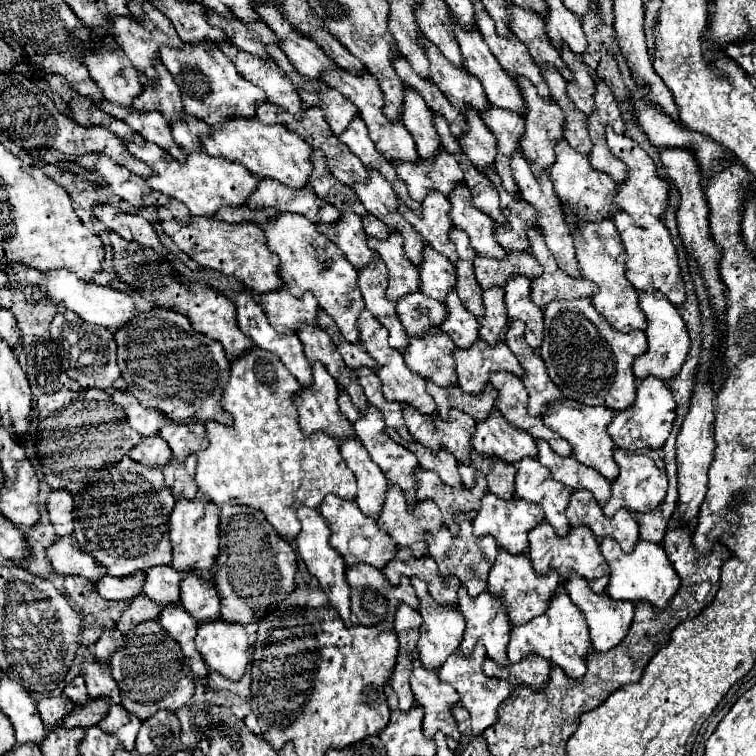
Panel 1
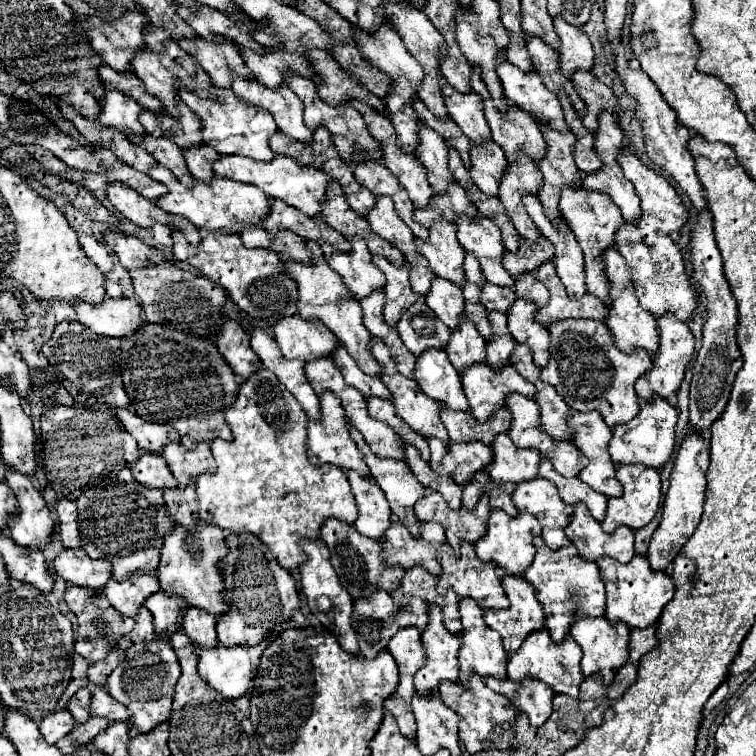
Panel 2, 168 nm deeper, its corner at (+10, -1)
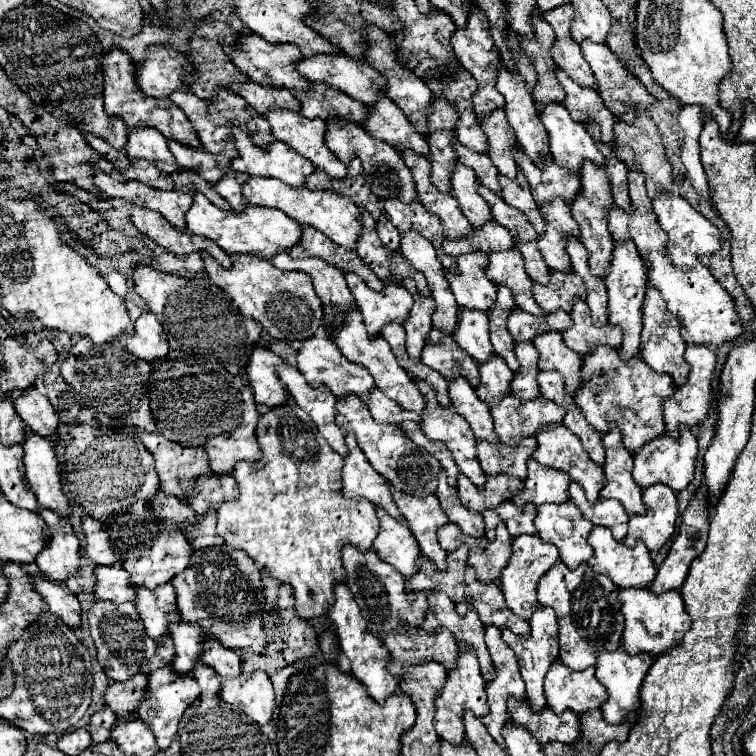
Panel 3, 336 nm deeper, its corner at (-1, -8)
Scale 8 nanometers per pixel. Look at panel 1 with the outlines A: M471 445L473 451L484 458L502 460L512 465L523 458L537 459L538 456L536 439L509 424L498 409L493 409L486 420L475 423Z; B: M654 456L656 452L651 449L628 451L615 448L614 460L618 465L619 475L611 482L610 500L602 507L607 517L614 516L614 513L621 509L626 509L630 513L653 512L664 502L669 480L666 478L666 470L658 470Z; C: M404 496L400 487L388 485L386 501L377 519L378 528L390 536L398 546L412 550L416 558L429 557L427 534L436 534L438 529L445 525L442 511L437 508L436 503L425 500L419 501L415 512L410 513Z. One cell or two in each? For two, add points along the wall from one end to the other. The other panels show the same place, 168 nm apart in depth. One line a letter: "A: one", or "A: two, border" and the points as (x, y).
A: one
B: one
C: one

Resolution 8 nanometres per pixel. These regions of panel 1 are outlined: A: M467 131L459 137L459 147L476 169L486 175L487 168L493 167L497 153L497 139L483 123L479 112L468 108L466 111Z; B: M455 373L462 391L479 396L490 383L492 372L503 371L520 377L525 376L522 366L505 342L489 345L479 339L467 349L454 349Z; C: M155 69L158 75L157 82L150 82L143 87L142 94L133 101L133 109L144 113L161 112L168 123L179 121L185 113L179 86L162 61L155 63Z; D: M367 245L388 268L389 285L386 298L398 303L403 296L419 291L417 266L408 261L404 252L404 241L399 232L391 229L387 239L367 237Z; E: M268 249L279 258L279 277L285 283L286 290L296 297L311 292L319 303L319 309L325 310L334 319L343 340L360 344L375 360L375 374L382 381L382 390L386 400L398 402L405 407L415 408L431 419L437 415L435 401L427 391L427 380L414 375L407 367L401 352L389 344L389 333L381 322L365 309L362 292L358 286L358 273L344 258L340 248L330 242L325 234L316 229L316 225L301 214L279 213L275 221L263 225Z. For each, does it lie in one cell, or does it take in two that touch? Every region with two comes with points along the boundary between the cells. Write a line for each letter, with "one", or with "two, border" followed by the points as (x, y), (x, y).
A: one
B: one
C: one
D: one
E: two, border (364, 308), (356, 323), (360, 343)

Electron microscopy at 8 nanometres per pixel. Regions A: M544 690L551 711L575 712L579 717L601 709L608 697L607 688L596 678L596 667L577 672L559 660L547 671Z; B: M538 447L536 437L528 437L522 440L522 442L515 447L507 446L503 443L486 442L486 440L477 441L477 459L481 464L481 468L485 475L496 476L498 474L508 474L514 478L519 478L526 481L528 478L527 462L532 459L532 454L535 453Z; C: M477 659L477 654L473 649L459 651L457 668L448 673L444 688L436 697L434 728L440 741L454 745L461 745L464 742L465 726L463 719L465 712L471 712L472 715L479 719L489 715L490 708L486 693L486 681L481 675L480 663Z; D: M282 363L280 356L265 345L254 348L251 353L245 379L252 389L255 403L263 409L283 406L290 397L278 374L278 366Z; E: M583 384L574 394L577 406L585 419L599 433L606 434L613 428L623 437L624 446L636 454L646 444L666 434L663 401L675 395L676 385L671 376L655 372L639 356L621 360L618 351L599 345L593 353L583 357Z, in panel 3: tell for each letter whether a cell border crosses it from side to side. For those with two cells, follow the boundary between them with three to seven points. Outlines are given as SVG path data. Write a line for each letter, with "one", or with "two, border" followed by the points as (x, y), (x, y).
A: one
B: one
C: one
D: one
E: one

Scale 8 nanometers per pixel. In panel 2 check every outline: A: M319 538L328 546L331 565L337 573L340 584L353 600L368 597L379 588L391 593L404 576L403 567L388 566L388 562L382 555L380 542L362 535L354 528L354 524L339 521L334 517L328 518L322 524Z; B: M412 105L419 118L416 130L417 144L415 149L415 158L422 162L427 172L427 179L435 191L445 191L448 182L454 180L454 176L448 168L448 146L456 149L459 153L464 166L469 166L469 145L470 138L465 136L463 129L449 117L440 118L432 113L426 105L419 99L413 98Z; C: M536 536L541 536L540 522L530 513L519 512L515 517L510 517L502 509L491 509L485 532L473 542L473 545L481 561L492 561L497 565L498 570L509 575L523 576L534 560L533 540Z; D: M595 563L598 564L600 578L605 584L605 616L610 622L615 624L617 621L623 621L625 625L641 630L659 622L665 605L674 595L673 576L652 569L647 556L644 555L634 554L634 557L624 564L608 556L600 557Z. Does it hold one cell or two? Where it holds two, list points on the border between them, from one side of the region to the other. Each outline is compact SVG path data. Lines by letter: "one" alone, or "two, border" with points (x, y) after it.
A: one
B: two, border (419, 120), (423, 120), (433, 128), (447, 146)
C: one
D: one

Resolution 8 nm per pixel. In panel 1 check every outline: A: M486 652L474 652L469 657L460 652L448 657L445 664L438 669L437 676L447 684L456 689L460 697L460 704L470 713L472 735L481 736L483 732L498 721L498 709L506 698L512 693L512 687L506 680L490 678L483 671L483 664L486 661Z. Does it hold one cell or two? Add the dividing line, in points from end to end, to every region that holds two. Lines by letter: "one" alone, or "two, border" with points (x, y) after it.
A: one

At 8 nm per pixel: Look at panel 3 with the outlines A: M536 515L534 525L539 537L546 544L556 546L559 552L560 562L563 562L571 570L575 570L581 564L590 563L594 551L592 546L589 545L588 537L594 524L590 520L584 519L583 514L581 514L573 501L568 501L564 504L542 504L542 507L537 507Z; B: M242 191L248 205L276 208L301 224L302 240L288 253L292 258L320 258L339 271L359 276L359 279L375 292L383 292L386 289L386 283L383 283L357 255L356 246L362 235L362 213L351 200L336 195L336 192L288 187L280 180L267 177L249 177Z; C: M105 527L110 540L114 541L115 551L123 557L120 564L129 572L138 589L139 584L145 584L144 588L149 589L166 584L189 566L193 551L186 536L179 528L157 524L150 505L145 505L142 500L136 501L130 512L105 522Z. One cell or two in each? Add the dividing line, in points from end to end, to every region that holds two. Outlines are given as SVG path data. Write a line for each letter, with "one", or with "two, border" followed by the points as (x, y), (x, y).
A: one
B: two, border (302, 226), (313, 227), (340, 246), (355, 251)
C: one

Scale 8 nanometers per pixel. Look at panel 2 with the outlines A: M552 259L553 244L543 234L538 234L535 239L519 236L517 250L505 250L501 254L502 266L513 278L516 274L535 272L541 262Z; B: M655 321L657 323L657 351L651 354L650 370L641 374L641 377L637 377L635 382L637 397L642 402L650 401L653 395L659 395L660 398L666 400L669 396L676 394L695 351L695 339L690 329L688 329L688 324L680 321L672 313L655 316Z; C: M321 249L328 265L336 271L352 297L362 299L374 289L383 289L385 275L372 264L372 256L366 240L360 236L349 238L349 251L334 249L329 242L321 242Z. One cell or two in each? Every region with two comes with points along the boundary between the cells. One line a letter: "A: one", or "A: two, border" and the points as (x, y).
A: one
B: one
C: one

